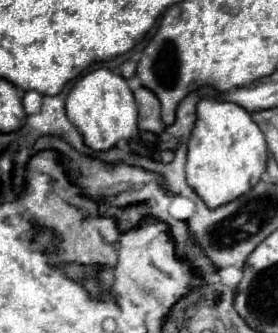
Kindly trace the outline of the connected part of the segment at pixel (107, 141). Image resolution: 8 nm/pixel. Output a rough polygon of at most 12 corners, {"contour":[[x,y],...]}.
{"contour":[[108,67],[80,77],[66,115],[88,147],[138,135],[138,107]]}

